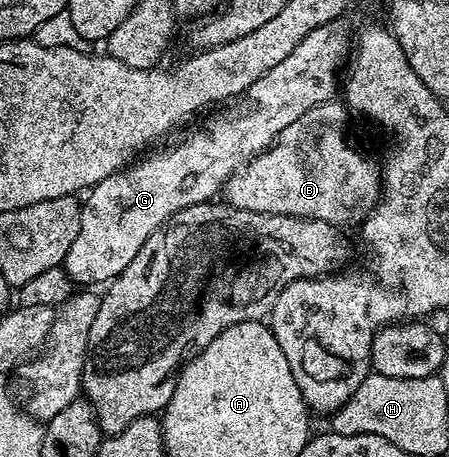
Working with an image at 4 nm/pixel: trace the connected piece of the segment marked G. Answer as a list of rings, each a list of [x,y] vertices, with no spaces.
[[[343,22],[317,26],[317,30],[309,30],[309,34],[305,34],[305,38],[301,38],[301,42],[293,46],[293,54],[289,54],[289,58],[283,59],[278,66],[273,66],[269,74],[261,74],[261,78],[257,78],[257,82],[249,86],[242,99],[231,106],[236,108],[209,117],[203,128],[189,133],[180,144],[165,149],[160,156],[151,156],[148,160],[136,159],[130,166],[96,184],[86,193],[87,201],[82,201],[81,230],[77,230],[77,239],[74,240],[73,246],[69,246],[69,254],[65,254],[62,268],[79,286],[103,286],[114,280],[121,274],[121,270],[125,270],[125,266],[129,266],[129,262],[133,262],[133,258],[137,258],[137,250],[145,246],[147,239],[169,217],[194,204],[212,201],[216,197],[214,195],[224,189],[233,173],[238,172],[254,156],[267,151],[274,144],[281,130],[285,130],[285,126],[297,122],[297,118],[301,118],[305,110],[313,110],[313,106],[321,106],[326,100],[336,99],[341,88],[341,69],[348,63],[352,48],[352,37],[351,40],[347,37],[347,28]]]

